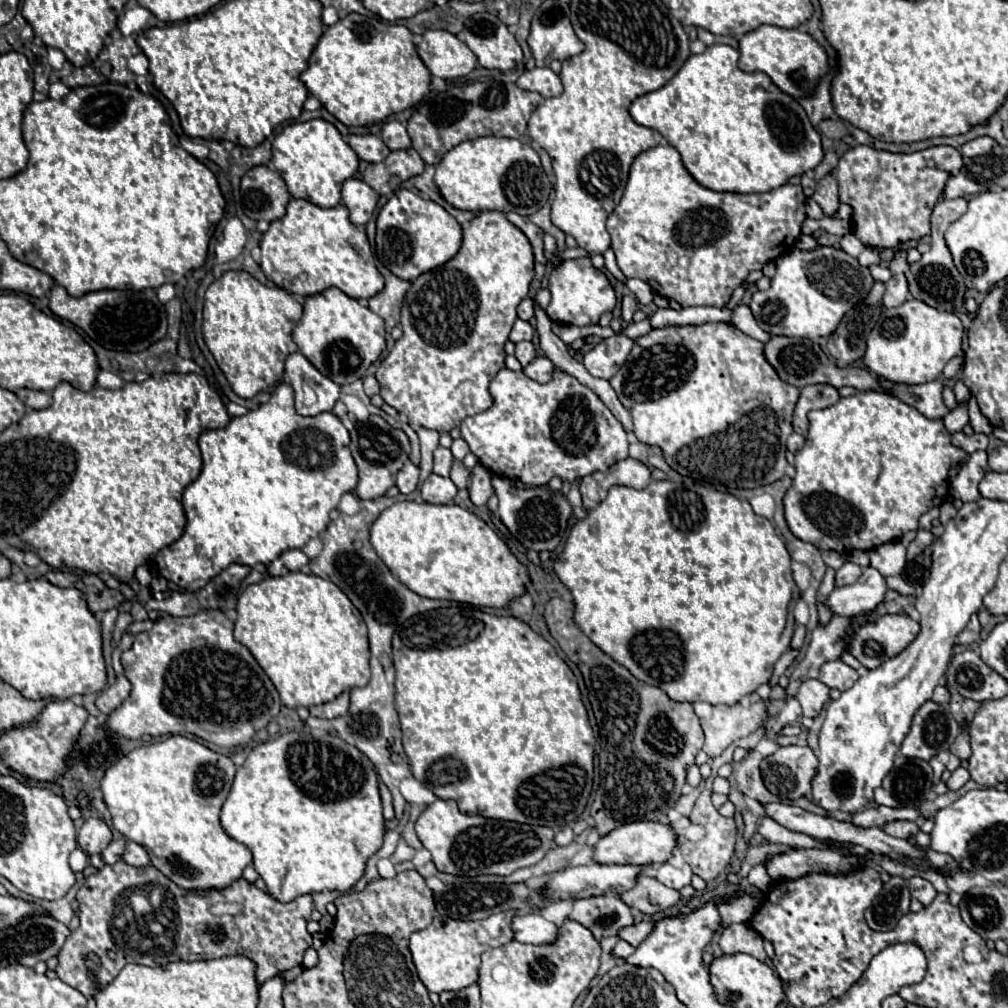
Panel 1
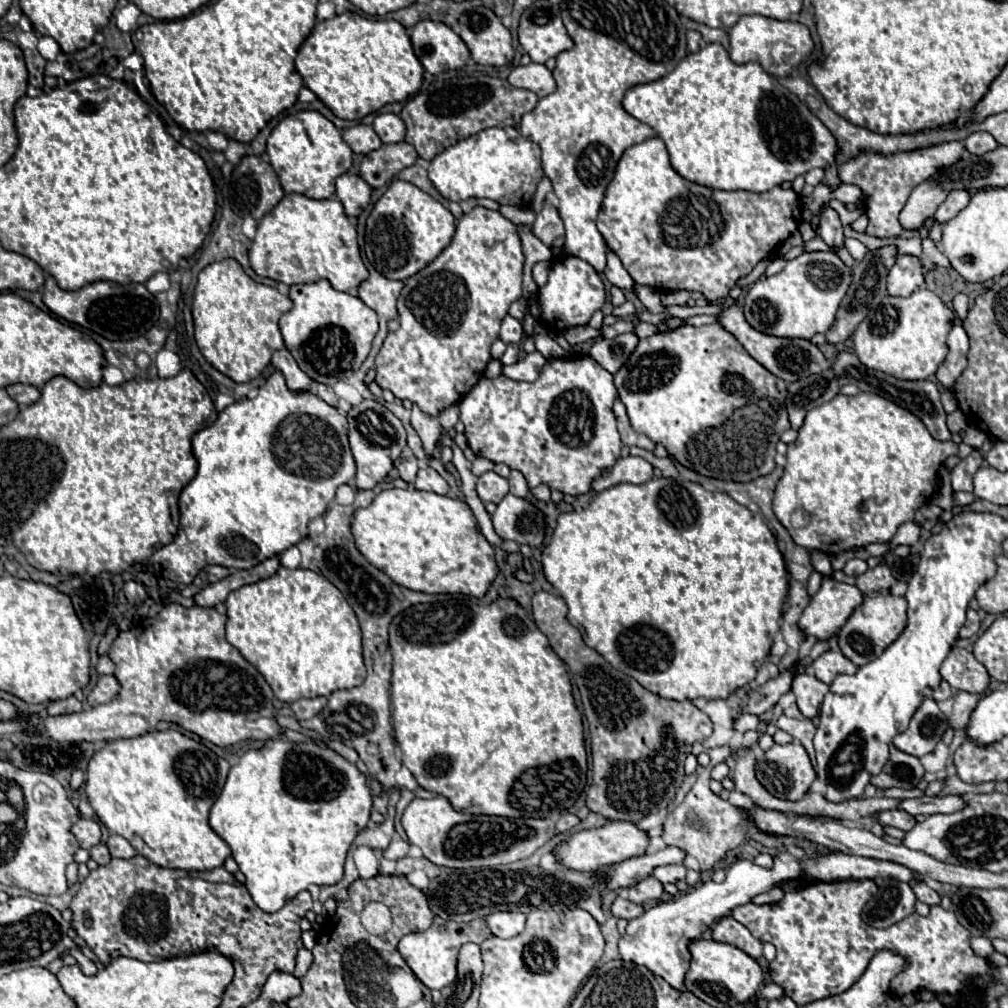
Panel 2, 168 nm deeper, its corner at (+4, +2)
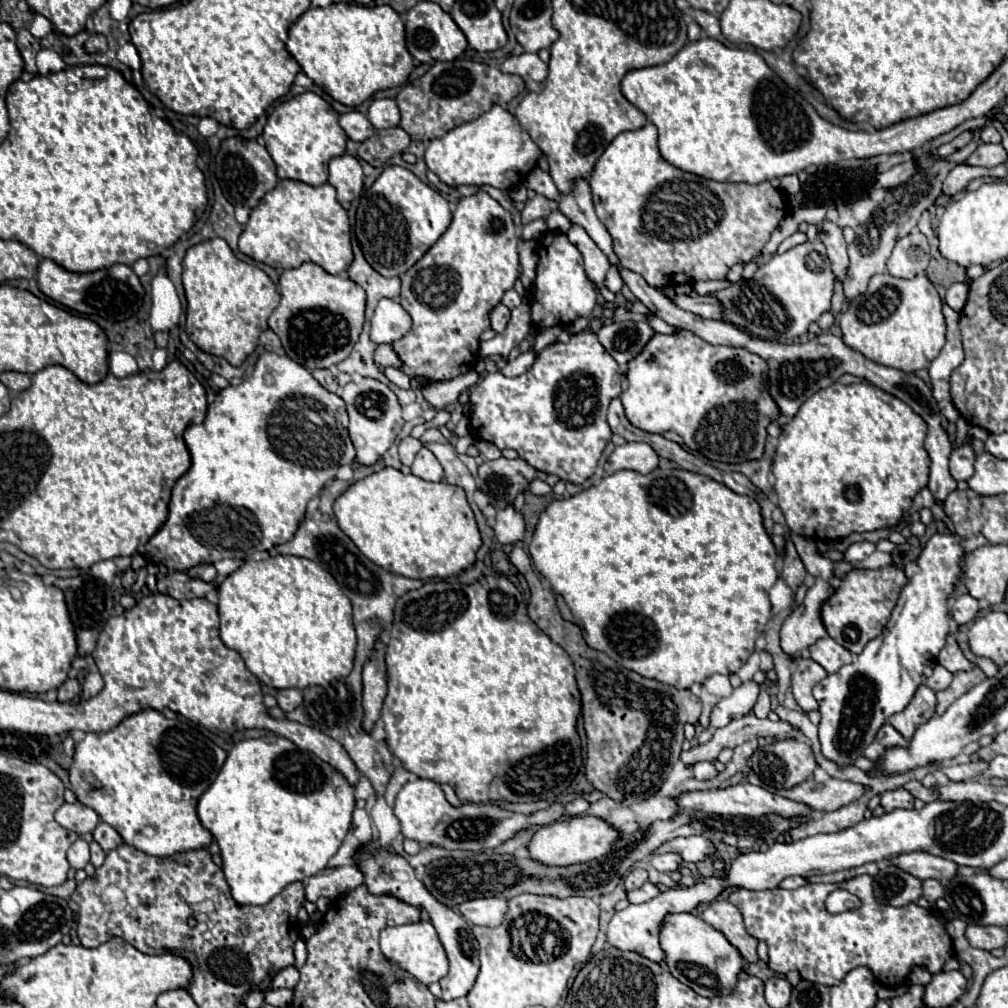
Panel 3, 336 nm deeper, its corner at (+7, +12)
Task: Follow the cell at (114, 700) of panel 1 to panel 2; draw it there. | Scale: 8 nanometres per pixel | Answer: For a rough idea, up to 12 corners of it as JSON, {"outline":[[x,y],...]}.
{"outline":[[101,675],[87,695],[91,707],[109,703],[119,693],[113,675]]}

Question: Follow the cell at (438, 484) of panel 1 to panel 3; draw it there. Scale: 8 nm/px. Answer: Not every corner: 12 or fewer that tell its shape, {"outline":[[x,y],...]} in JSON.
{"outline":[[426,447],[412,463],[412,473],[426,481],[444,479],[442,465]]}

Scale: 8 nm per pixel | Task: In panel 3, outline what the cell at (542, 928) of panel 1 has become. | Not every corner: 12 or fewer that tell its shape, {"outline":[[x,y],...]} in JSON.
{"outline":[[476,899],[466,901],[458,911],[472,923],[498,927],[508,901]]}

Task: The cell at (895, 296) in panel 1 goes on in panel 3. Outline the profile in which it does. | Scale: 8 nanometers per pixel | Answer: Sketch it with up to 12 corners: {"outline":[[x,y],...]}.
{"outline":[[920,231],[902,237],[886,273],[914,279],[924,273],[930,245]]}

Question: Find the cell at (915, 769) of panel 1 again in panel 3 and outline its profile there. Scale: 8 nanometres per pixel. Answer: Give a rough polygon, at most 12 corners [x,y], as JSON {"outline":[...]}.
{"outline":[[892,725],[878,731],[864,757],[878,761],[890,747],[908,747]]}

